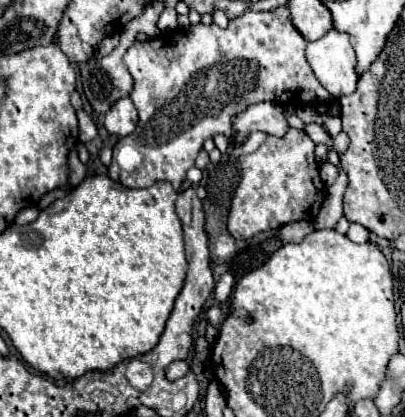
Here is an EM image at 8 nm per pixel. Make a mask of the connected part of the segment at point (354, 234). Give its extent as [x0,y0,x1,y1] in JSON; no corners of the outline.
[347,223,369,243]

